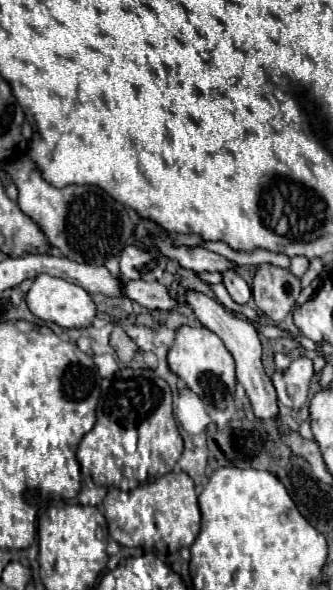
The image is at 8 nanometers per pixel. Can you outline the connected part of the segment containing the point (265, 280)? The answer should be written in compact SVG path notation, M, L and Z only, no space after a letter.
M273 264L257 266L253 278L253 300L273 322L281 322L293 310L299 292L299 280L289 270Z

